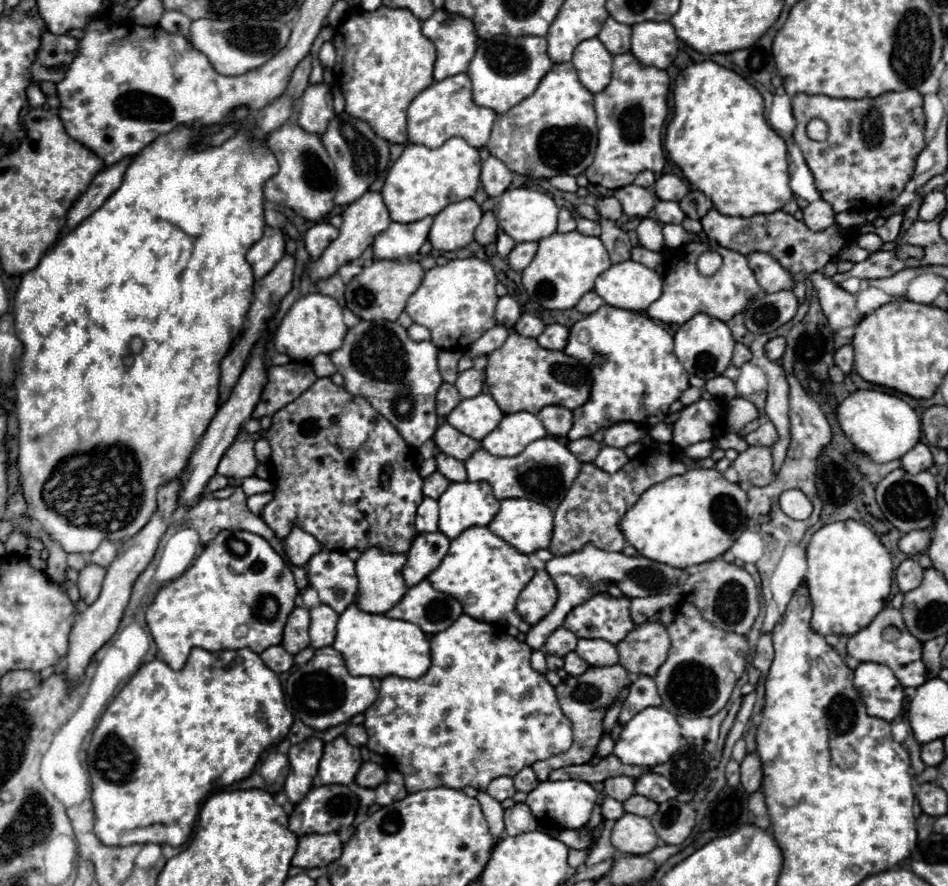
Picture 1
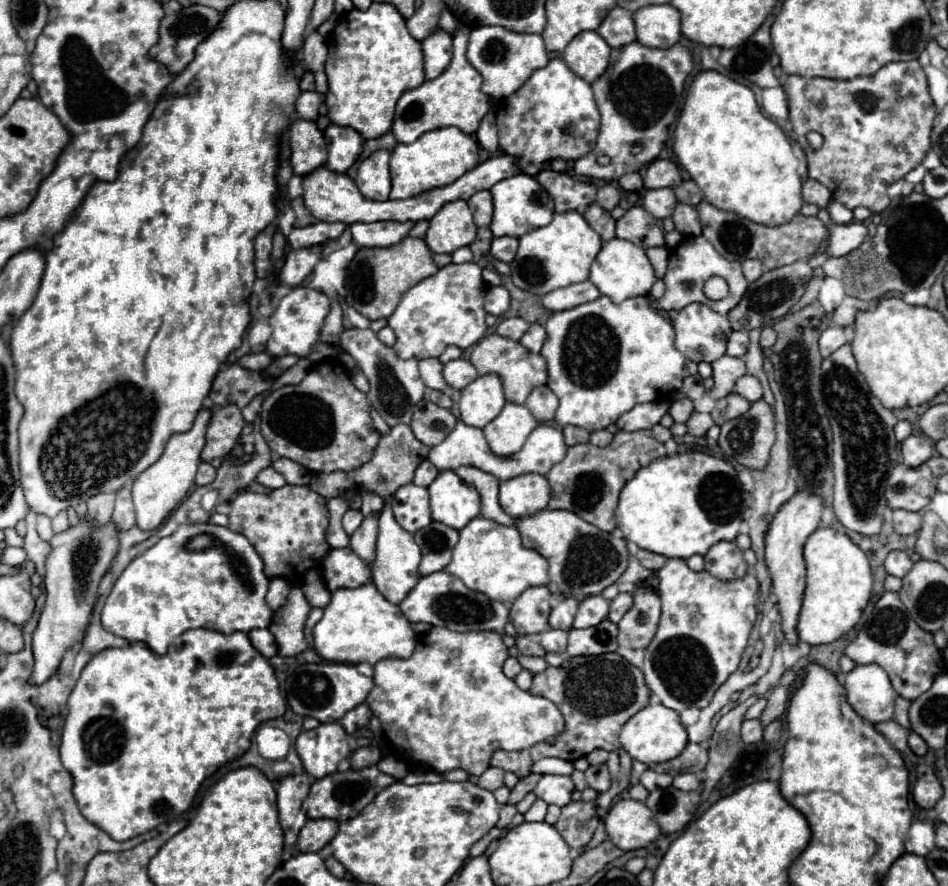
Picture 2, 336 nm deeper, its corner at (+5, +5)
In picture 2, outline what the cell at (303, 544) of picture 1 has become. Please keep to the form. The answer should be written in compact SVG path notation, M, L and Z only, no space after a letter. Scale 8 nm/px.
M291 486L271 490L267 494L255 494L251 490L239 490L229 500L229 528L247 536L255 552L263 560L263 572L267 578L287 578L305 572L307 568L319 564L323 556L331 550L325 542L325 532L329 526L327 500L313 492L309 486Z

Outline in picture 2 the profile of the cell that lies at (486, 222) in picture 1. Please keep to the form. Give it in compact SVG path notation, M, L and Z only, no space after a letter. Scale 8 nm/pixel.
M481 190L475 192L469 198L469 208L475 216L475 224L477 226L489 226L491 218L493 218L493 202L491 202L491 192L489 190Z

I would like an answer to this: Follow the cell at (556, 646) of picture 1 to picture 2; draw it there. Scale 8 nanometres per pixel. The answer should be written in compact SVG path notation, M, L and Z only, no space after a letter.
M565 598L563 602L559 602L551 610L551 614L549 614L549 626L551 628L561 628L561 630L571 630L577 608L579 608L579 600Z

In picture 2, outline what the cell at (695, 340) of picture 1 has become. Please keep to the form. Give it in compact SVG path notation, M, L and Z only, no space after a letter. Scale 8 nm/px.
M705 304L685 306L673 320L673 328L675 328L675 348L693 362L715 362L719 356L725 354L729 334L733 332L727 316L711 310Z

